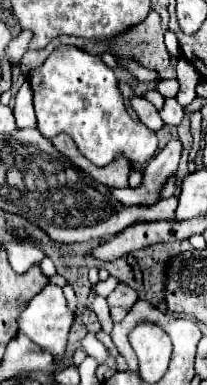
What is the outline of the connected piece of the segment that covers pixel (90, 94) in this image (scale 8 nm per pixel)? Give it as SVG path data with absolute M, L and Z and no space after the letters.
M61 45L39 69L31 71L29 83L33 89L37 129L45 137L67 133L81 155L93 165L105 167L119 155L125 155L133 165L145 165L157 153L157 135L129 113L115 73L101 57Z

